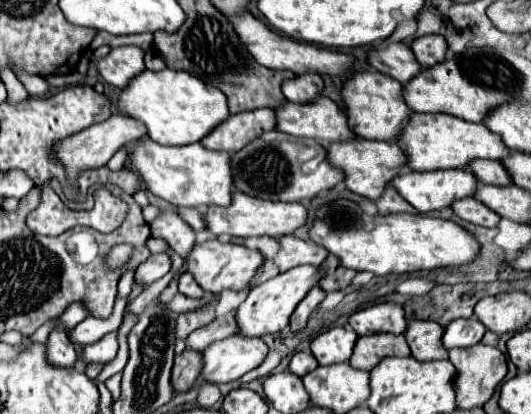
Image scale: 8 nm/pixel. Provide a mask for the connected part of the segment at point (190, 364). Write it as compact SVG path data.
M189 348L175 358L175 364L171 370L171 386L175 392L191 390L193 380L199 378L199 364L201 364L201 354Z

